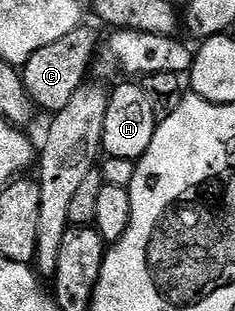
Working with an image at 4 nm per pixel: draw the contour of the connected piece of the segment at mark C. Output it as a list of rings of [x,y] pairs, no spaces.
[[[82,25],[67,33],[67,37],[59,37],[59,41],[51,41],[44,49],[39,49],[23,64],[21,79],[34,104],[48,113],[56,113],[71,101],[71,97],[86,82],[85,74],[93,63],[93,54],[99,51],[99,39],[88,25]]]

